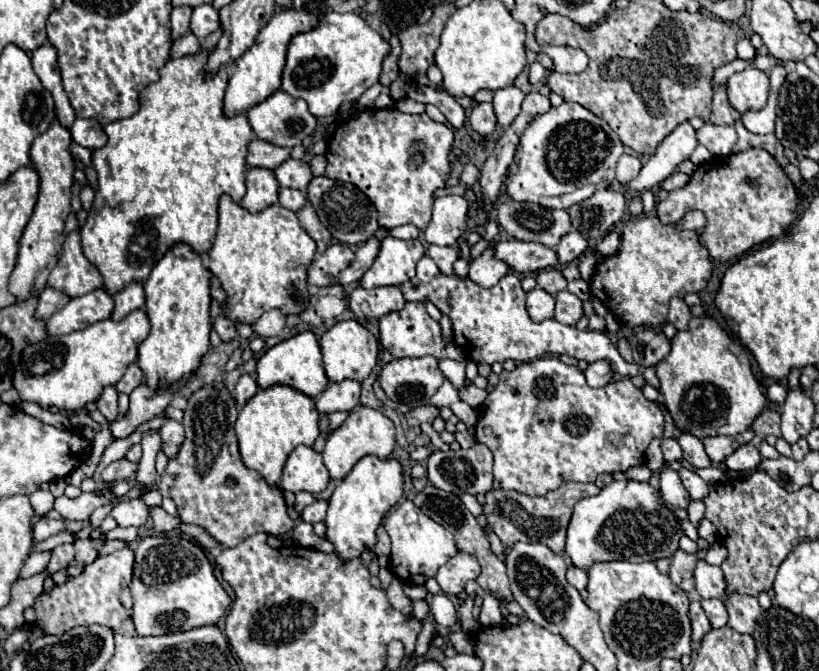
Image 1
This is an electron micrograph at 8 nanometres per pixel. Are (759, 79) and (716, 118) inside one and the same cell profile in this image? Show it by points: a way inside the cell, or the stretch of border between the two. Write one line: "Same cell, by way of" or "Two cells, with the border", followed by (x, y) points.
Two cells, with the border (725, 84), (726, 93), (730, 105), (732, 105), (732, 107), (736, 109), (738, 113), (741, 114)

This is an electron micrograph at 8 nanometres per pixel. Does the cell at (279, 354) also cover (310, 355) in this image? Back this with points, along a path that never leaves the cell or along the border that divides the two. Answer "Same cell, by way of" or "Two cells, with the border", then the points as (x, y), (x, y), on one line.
Same cell, by way of (292, 345)

